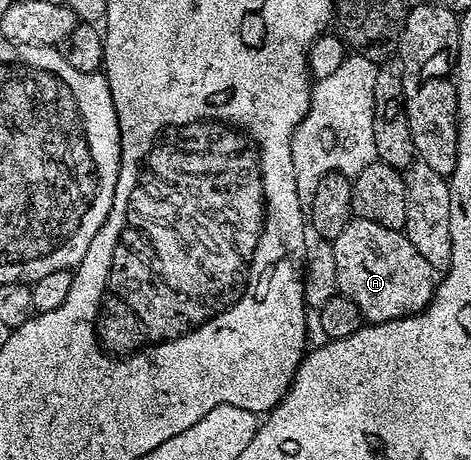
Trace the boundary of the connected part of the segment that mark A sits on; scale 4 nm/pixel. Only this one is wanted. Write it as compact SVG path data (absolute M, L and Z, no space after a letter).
M352 218L332 242L336 254L336 282L341 295L360 306L363 321L383 324L424 312L434 298L436 269L412 246L405 231L388 230Z

